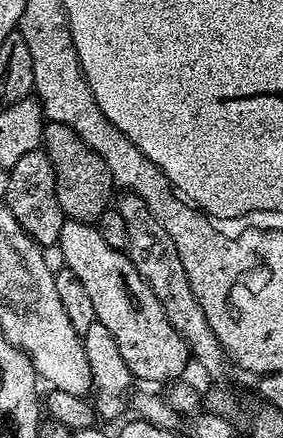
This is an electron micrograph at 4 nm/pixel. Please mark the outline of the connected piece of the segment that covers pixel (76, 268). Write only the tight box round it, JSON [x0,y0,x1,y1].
[56,219,192,383]

